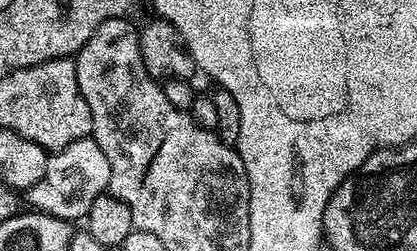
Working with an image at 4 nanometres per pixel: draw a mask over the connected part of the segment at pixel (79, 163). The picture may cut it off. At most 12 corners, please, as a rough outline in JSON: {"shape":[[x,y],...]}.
{"shape":[[88,136],[52,153],[25,192],[32,211],[86,219],[109,160]]}

